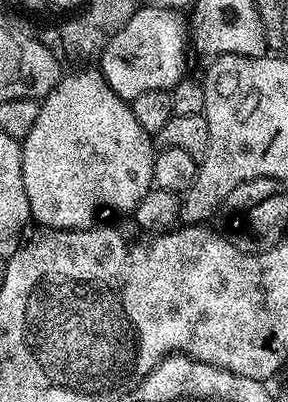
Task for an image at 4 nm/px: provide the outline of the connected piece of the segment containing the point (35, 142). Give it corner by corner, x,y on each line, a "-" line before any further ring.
99,69
93,70
92,79
68,79
61,77
56,83
56,87
50,94
45,95
40,103
40,112
27,137
22,141
22,177
23,189
26,190
27,203
30,205
32,219
40,222
44,229
55,229
58,231
83,231
95,224
99,215
104,215
107,211
128,211
135,212
136,206
146,197
148,191
153,190
154,184
152,174
154,173
154,139
148,134
142,125
134,117
129,100
118,97
114,89
104,79
104,74

